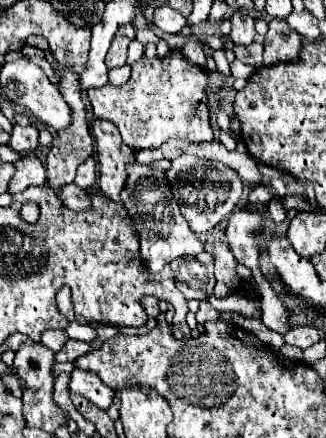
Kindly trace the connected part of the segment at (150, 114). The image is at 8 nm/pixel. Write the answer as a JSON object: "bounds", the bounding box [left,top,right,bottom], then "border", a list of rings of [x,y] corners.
{"bounds":[88,49,214,149],"border":[[[174,49],[162,59],[158,55],[154,59],[142,55],[132,65],[132,75],[124,85],[116,87],[106,83],[100,89],[88,91],[88,99],[92,103],[92,113],[112,121],[120,129],[124,143],[132,149],[154,149],[172,137],[202,143],[214,139],[206,93],[208,83],[210,73],[190,63],[182,51]]]}

